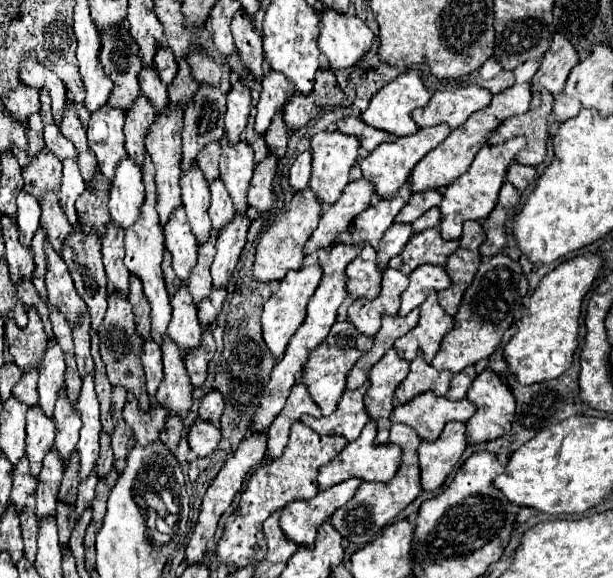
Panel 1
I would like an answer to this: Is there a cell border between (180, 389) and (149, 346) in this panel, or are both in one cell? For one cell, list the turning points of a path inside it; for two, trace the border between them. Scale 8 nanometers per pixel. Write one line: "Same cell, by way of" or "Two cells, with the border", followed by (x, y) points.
Two cells, with the border (154, 401), (156, 391), (158, 390), (158, 387), (160, 386), (162, 379), (164, 378), (161, 345)

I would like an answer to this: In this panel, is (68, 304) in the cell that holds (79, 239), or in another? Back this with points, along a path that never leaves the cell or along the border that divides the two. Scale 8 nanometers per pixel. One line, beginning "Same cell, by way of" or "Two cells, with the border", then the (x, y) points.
Two cells, with the border (59, 252), (60, 257), (64, 260), (72, 276), (76, 293), (83, 299), (83, 304), (87, 305), (87, 310)

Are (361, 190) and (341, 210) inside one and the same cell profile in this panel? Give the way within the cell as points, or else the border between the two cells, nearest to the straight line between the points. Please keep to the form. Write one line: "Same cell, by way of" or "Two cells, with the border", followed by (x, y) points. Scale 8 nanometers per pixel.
Same cell, by way of (354, 211)

